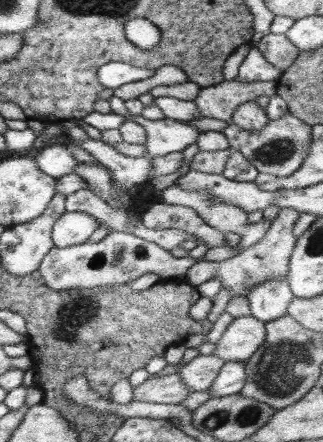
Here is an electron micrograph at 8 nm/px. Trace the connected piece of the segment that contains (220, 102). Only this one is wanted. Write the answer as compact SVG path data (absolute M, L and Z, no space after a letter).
M237 77L224 80L214 86L198 88L193 101L201 117L230 122L234 110L247 101L266 95L277 94L278 81L240 82Z

